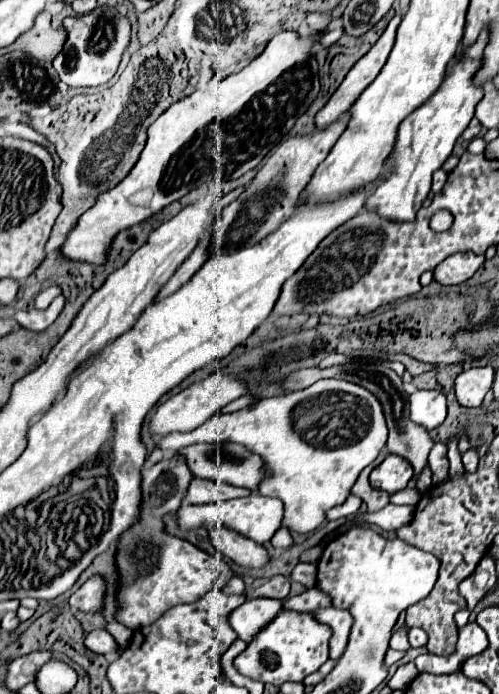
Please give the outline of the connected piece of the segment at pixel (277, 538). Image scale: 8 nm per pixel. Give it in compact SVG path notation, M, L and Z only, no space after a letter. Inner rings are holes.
M281 527L270 542L276 548L288 548L293 544L293 538L286 527Z

